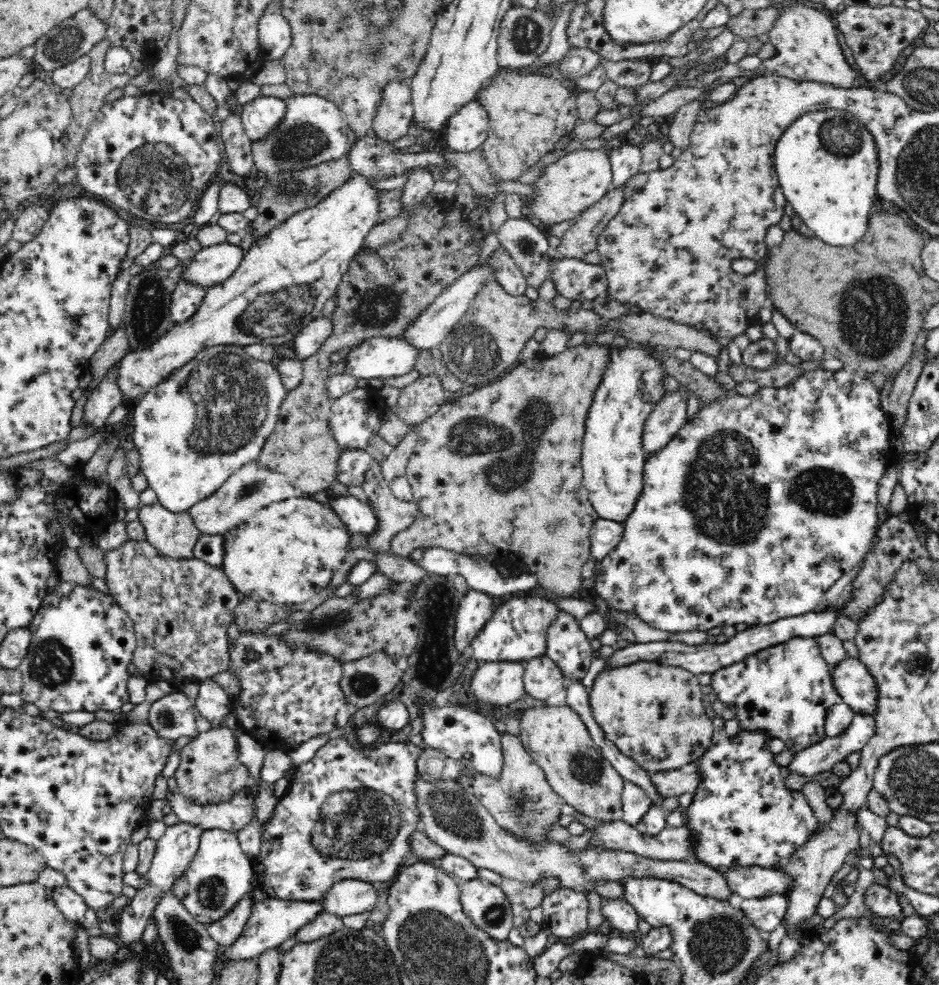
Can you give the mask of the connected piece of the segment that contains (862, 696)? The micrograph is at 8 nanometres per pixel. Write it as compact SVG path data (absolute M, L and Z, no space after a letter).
M856 657L844 658L830 666L830 677L841 702L846 703L855 713L874 714L876 710L876 685L868 667Z

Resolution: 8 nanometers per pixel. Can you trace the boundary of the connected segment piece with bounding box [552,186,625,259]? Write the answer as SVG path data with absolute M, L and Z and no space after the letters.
M616 186L589 209L581 212L574 224L564 233L552 254L557 258L584 259L584 255L597 249L597 238L606 225L620 212L625 199L625 187Z

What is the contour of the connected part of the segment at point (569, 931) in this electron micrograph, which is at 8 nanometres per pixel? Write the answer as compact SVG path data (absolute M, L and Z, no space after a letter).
M556 889L543 898L541 906L544 920L542 920L540 929L552 934L553 938L570 938L588 930L588 899L584 893Z

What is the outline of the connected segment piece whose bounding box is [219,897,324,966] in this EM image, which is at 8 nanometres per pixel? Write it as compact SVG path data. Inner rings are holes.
M268 897L257 901L244 932L234 944L224 950L227 959L220 957L219 964L223 966L230 961L257 960L266 950L282 947L284 942L298 933L305 924L312 922L323 912L322 900L280 900Z

